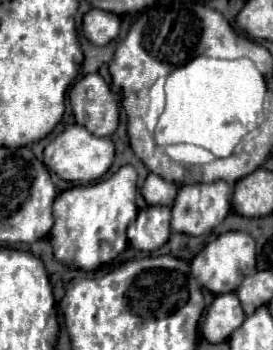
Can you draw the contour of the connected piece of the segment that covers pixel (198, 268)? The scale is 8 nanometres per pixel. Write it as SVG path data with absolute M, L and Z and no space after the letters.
M228 231L218 239L210 241L194 259L192 259L194 277L202 287L212 293L232 293L240 287L244 277L256 273L256 243L248 233Z

